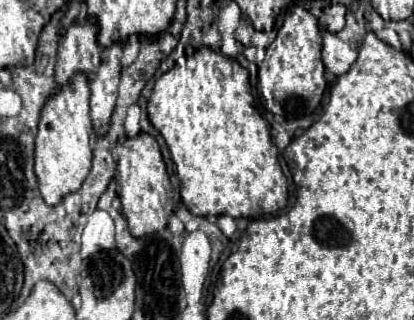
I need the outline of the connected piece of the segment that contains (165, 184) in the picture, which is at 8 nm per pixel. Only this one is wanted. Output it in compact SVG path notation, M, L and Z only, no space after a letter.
M139 133L137 137L123 141L121 157L117 159L115 181L117 181L117 195L123 203L123 215L127 217L131 235L143 237L155 231L163 231L163 227L167 227L171 211L175 211L175 203L171 197L171 183L159 145L151 135Z

